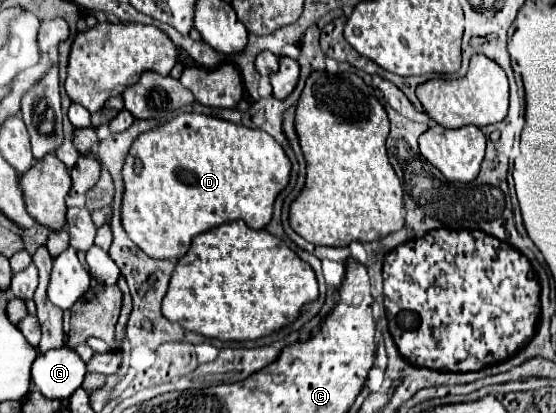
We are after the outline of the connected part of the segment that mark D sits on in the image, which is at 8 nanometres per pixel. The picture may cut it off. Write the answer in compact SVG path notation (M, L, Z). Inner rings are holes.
M181 113L179 117L175 117L173 121L147 131L143 135L139 135L139 139L135 139L135 143L131 145L131 151L127 155L125 167L123 167L123 183L125 183L125 193L123 193L123 205L121 205L121 221L123 227L129 235L129 239L141 249L145 251L149 257L153 259L169 259L169 261L177 261L181 259L189 247L195 235L205 233L217 225L223 223L231 223L231 221L239 221L243 219L247 223L247 227L251 229L265 229L273 217L273 203L277 199L277 195L287 187L289 183L289 175L291 175L291 161L285 155L283 147L265 131L261 129L251 129L251 127L243 127L243 125L235 125L231 121L223 121L217 117L209 117L209 115L199 115L199 113Z

